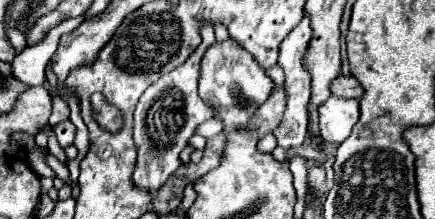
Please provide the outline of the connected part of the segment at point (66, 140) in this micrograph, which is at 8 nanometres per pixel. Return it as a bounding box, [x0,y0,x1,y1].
[53,120,77,148]

